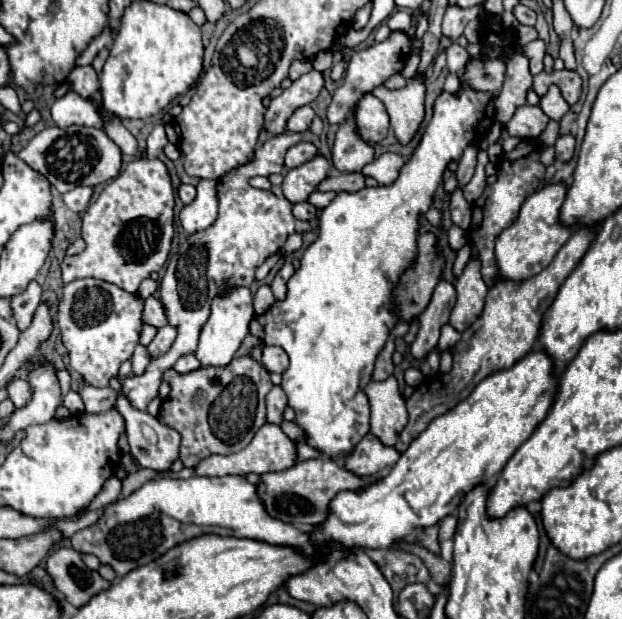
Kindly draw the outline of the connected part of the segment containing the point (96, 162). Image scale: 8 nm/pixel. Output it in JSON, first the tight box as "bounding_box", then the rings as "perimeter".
{"bounding_box":[19,126,121,194],"perimeter":[[[85,126],[45,128],[19,152],[19,158],[43,174],[59,194],[65,194],[77,186],[97,186],[109,182],[121,168],[119,146],[101,128]]]}

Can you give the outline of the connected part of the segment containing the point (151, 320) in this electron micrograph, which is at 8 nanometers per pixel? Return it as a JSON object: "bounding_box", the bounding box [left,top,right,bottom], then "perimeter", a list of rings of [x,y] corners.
{"bounding_box":[143,296,167,326],"perimeter":[[[149,296],[149,298],[145,300],[143,322],[145,322],[145,324],[151,324],[151,326],[165,326],[165,324],[167,324],[163,306],[161,306],[161,302],[159,302],[155,296]]]}

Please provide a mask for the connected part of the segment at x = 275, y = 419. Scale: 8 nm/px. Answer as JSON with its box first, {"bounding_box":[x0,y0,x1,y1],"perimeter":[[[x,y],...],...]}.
{"bounding_box":[267,386,287,426],"perimeter":[[[273,386],[273,390],[267,394],[267,422],[281,426],[285,406],[287,406],[285,392],[279,386]]]}

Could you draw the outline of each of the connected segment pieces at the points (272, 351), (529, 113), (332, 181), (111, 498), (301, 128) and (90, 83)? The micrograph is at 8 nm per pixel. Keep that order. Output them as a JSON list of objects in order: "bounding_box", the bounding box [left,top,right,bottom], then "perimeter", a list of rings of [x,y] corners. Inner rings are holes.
[{"bounding_box":[261,346,289,374],"perimeter":[[[263,346],[263,356],[261,356],[261,364],[267,372],[277,372],[283,374],[289,366],[289,358],[283,352],[283,348],[277,346]]]},{"bounding_box":[503,104,549,138],"perimeter":[[[527,104],[527,106],[521,106],[507,124],[503,124],[503,132],[517,138],[537,138],[545,130],[547,122],[549,118],[539,106]]]},{"bounding_box":[317,174,365,192],"perimeter":[[[333,174],[325,178],[317,188],[321,192],[333,190],[333,192],[357,192],[365,186],[365,176],[363,174]]]},{"bounding_box":[89,476,123,510],"perimeter":[[[117,476],[107,478],[105,484],[103,484],[103,488],[101,488],[101,492],[99,492],[99,494],[95,496],[95,500],[89,504],[89,510],[99,510],[99,508],[115,502],[115,500],[119,498],[119,494],[121,494],[121,486],[123,486],[123,482],[121,482]]]},{"bounding_box":[287,106,315,134],"perimeter":[[[301,106],[301,108],[297,108],[295,114],[287,120],[287,130],[289,130],[289,132],[297,132],[297,134],[307,132],[309,126],[311,126],[311,122],[313,122],[313,118],[315,118],[315,112],[311,110],[311,106]]]},{"bounding_box":[67,66,99,96],"perimeter":[[[79,66],[79,68],[73,68],[73,72],[67,76],[69,82],[71,82],[71,88],[81,94],[81,96],[91,96],[97,88],[99,88],[99,80],[97,80],[97,74],[91,66]]]}]

